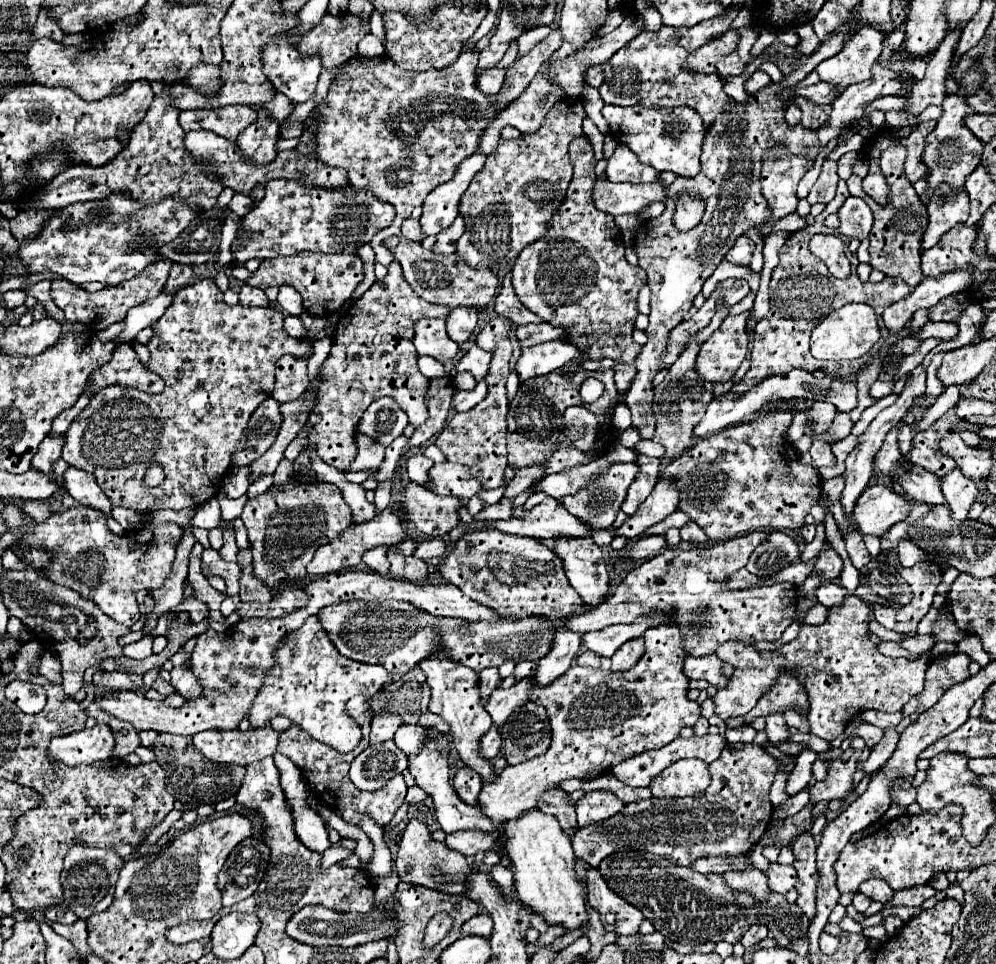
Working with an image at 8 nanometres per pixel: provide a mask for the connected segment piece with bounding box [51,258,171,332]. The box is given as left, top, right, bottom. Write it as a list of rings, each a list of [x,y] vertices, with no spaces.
[[[159,258],[153,264],[149,264],[145,270],[141,270],[141,274],[137,274],[135,278],[131,278],[129,282],[121,282],[119,286],[109,286],[103,288],[101,292],[89,294],[85,290],[81,290],[79,286],[67,282],[67,280],[55,280],[51,282],[51,300],[65,312],[65,318],[71,322],[79,322],[83,324],[87,330],[105,330],[115,322],[121,322],[127,314],[129,308],[143,304],[149,298],[155,298],[161,294],[167,276],[169,276],[169,268],[171,268],[171,260],[167,258]]]

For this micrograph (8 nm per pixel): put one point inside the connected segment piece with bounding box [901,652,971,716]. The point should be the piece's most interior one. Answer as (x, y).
(948, 669)

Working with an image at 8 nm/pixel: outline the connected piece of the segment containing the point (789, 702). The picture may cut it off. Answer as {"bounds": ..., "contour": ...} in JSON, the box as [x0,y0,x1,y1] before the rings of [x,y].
{"bounds":[725,674,809,728],"contour":[[[781,674],[781,678],[777,678],[777,684],[773,686],[773,690],[769,690],[769,694],[765,694],[757,702],[757,706],[753,708],[751,714],[747,714],[745,718],[729,720],[725,724],[727,724],[727,728],[739,728],[743,724],[749,724],[757,716],[769,716],[773,712],[783,714],[791,708],[795,708],[803,716],[809,712],[809,700],[807,700],[803,686],[797,682],[797,678],[793,678],[791,674]]]}

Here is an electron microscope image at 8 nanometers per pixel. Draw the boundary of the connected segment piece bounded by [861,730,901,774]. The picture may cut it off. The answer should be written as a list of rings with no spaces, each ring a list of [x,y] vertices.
[[[885,730],[881,742],[871,750],[871,756],[867,758],[867,762],[861,766],[865,774],[871,774],[871,772],[877,772],[889,758],[891,754],[895,752],[897,748],[897,742],[899,742],[899,732],[897,730]]]

